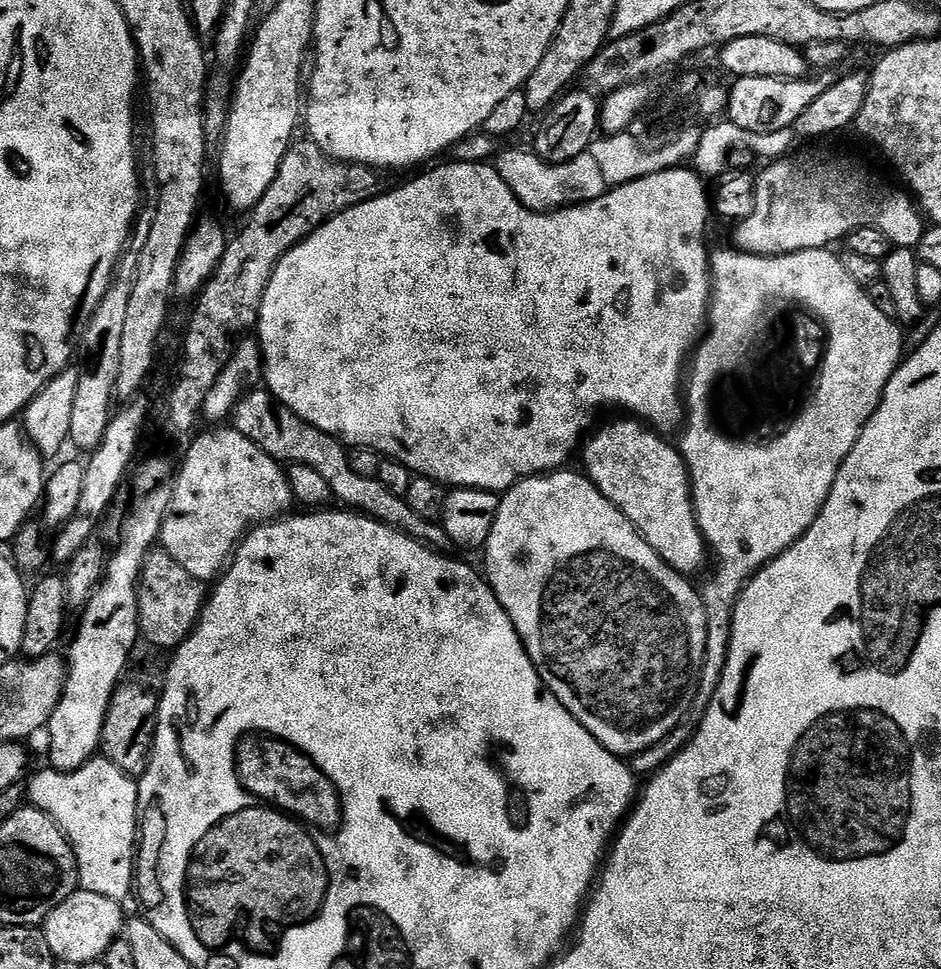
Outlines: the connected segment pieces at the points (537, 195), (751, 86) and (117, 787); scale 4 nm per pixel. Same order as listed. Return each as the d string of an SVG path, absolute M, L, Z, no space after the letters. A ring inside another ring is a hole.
M510 148L499 151L494 158L496 173L516 197L536 212L556 211L573 204L585 204L600 198L608 191L603 173L592 155L587 152L564 163L546 163L531 149Z
M735 77L728 88L728 110L726 120L740 126L742 130L754 131L756 134L771 134L778 130L792 128L798 118L822 94L822 90L830 87L829 81L783 80L782 78L742 78Z
M93 758L73 772L48 770L45 776L36 776L26 784L26 796L31 807L42 810L64 831L72 844L80 871L80 888L93 891L105 898L126 901L134 892L134 865L138 859L138 784L118 766L106 759Z

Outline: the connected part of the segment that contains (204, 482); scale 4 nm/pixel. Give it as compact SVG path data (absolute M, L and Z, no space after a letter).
M217 428L220 428L217 432L201 431L187 445L188 453L184 456L180 477L177 478L176 485L171 485L170 488L172 497L158 541L159 547L168 552L170 558L178 562L178 566L186 569L186 574L194 574L194 578L205 582L215 581L223 573L240 541L248 535L253 526L283 517L291 509L288 507L293 507L294 504L288 474L281 461L263 452L249 436L238 434L235 428Z

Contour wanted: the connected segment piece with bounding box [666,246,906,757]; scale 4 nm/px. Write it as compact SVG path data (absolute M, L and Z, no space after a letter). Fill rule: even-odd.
M727 247L717 252L715 249L710 256L712 294L708 322L690 360L684 437L678 440L680 455L692 481L696 521L707 551L716 555L716 569L704 588L702 584L708 633L700 685L684 721L668 736L669 757L677 756L692 741L704 711L714 698L714 690L718 690L730 646L732 611L745 584L810 530L834 486L834 478L838 478L842 462L846 462L866 422L870 422L874 410L878 410L882 394L906 352L906 336L900 333L901 325L874 306L866 289L846 274L846 266L842 266L840 256L832 250L811 248L785 256L752 256ZM772 296L792 296L796 306L809 308L821 320L824 332L832 328L832 356L828 356L824 388L820 388L816 404L808 408L808 416L804 416L780 444L772 444L772 448L736 448L736 444L720 440L716 432L704 432L704 420L708 420L708 388L712 388L712 376L724 368L724 360L736 360L736 356L740 356L740 352L732 352L732 348L740 348L740 344L748 340L752 320L760 316L760 308L764 308Z

